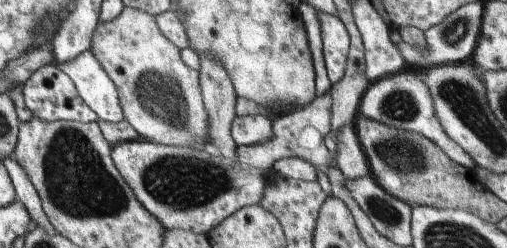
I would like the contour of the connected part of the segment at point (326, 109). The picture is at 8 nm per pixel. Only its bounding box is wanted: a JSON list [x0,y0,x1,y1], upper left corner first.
[236,89,335,173]

